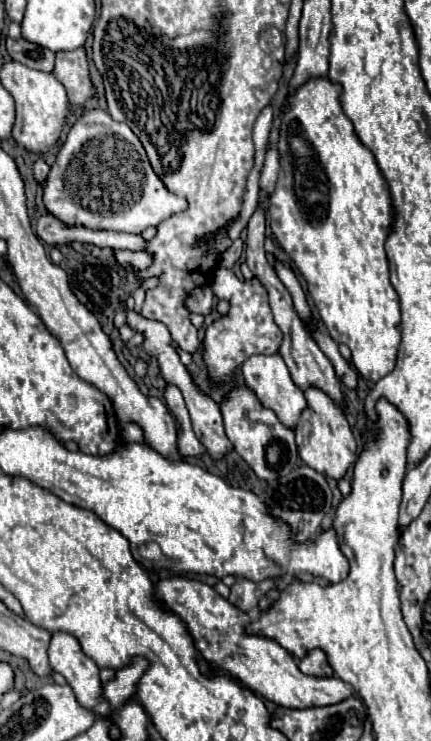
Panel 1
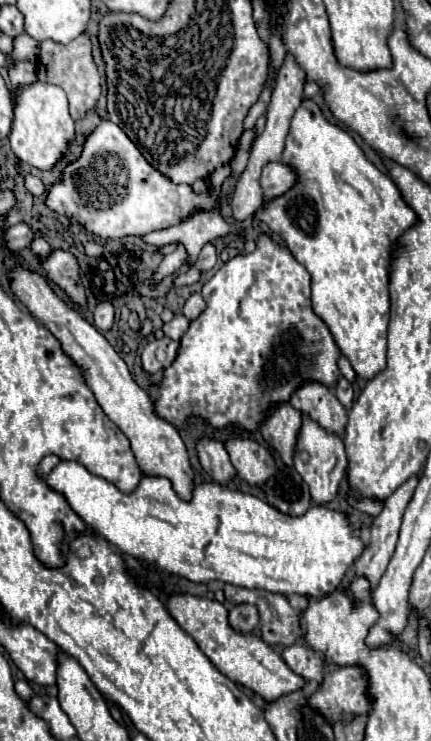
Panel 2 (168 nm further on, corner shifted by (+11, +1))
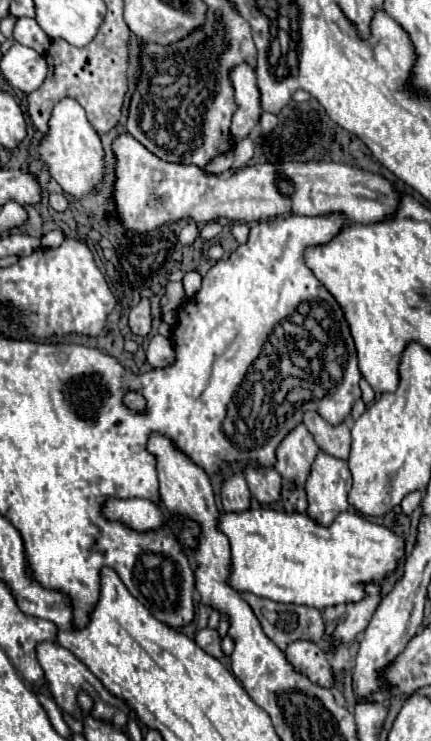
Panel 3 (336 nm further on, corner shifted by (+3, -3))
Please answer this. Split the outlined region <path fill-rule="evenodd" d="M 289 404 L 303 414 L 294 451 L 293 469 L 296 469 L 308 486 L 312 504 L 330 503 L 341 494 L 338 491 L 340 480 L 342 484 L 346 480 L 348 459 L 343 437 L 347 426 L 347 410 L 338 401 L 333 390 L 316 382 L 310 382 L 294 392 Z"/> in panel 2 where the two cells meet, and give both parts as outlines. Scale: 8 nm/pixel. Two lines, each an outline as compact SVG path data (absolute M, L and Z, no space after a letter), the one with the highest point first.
M310 382L294 392L289 404L301 414L310 417L326 432L339 438L345 435L347 410L336 398L333 390L322 384Z
M306 415L302 416L302 421L294 451L293 469L296 469L303 482L308 486L312 504L330 503L341 494L341 491L338 491L340 480L342 480L342 484L346 480L348 459L343 438L326 432Z

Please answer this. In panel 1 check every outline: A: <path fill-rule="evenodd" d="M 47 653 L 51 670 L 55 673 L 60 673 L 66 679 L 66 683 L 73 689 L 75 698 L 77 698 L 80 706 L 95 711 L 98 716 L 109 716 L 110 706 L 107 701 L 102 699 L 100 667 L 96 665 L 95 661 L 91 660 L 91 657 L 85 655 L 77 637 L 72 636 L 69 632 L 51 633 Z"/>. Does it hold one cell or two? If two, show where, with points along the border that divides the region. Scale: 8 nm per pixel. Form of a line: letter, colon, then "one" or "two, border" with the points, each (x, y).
A: one

